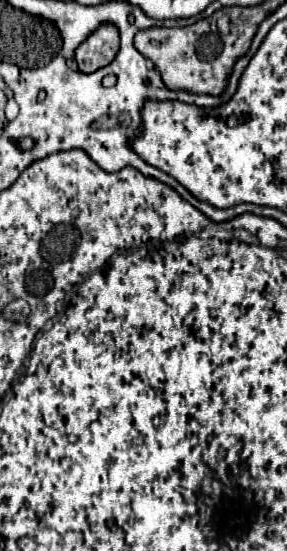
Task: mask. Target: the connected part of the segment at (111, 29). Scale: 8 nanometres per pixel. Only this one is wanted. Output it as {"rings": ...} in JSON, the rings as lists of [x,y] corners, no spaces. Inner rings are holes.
{"rings":[[[101,24],[75,50],[75,60],[81,72],[95,72],[107,66],[119,52],[119,30],[115,24]]]}

